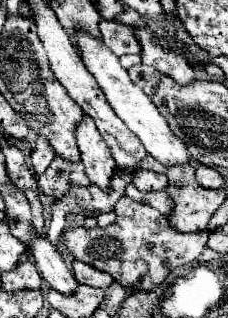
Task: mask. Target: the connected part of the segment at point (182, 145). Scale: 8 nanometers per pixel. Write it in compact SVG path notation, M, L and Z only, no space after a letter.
M80 32L76 38L78 38L78 46L82 50L84 66L96 78L98 86L106 94L108 104L112 106L112 110L116 112L116 116L122 118L124 124L140 138L140 142L144 144L144 148L148 150L148 154L152 158L156 158L160 164L164 164L164 166L182 166L182 164L188 164L190 162L190 154L188 154L186 142L172 132L172 128L168 126L166 118L158 112L158 108L154 106L154 102L150 102L150 98L138 86L134 86L134 82L130 80L128 72L120 66L118 56L112 54L102 42L92 40L84 32Z

